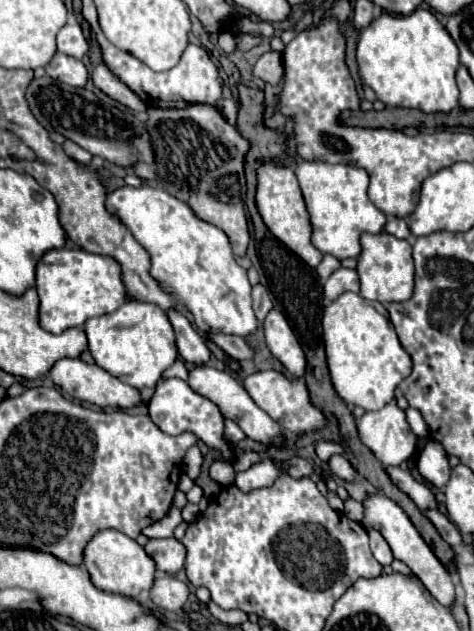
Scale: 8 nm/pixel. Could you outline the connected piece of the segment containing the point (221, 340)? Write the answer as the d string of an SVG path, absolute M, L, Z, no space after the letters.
M207 333L207 339L211 343L215 343L219 349L223 349L229 357L233 359L251 359L253 351L251 347L245 343L243 337L237 335L219 335L219 333Z

